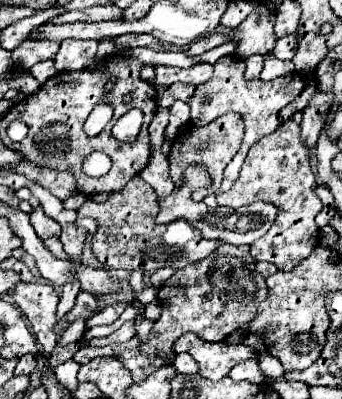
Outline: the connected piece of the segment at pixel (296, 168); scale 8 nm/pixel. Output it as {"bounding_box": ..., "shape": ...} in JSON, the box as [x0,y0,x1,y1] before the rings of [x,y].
{"bounding_box":[217,119,323,271],"shape":[[[289,119],[283,121],[277,131],[265,135],[249,149],[239,179],[227,193],[217,195],[217,203],[231,209],[249,205],[255,199],[277,205],[279,213],[275,225],[251,245],[251,255],[257,261],[271,261],[277,265],[277,269],[291,271],[319,245],[319,227],[315,225],[315,215],[321,211],[323,203],[315,195],[315,187],[317,179],[311,171],[311,151],[301,141],[299,123]]]}

